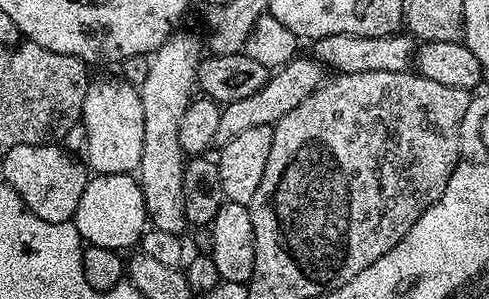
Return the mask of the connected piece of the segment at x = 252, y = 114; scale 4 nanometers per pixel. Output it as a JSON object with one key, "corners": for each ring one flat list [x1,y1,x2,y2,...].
{"corners":[[298,57,282,67,276,68,275,73,270,74,267,85,259,89,259,93,251,93,251,97,243,97,243,101,231,101,221,107,219,129,213,138,214,144,224,145,233,136,243,133,243,129,251,129,255,125,272,125,287,117,295,105,303,105,311,93,315,93,326,82,327,71,316,59,312,57]]}

